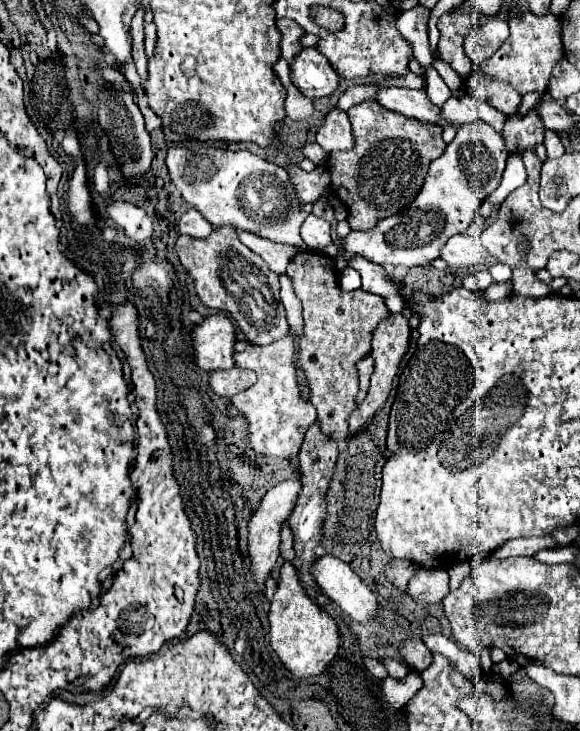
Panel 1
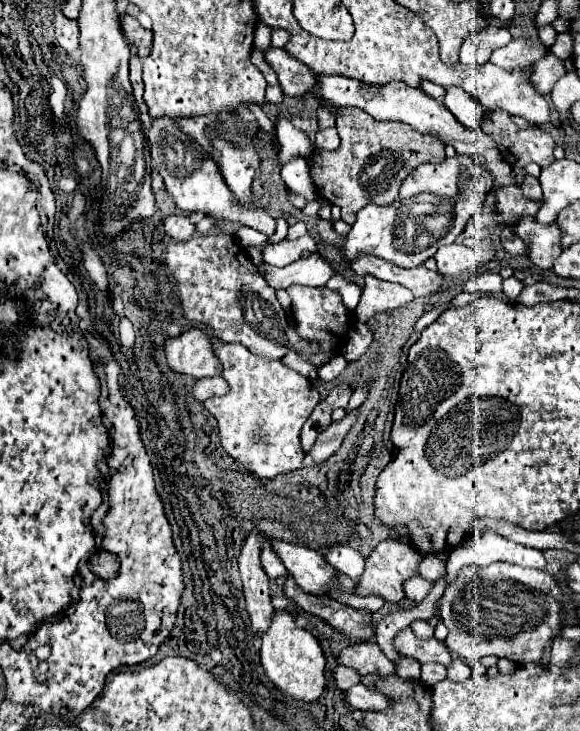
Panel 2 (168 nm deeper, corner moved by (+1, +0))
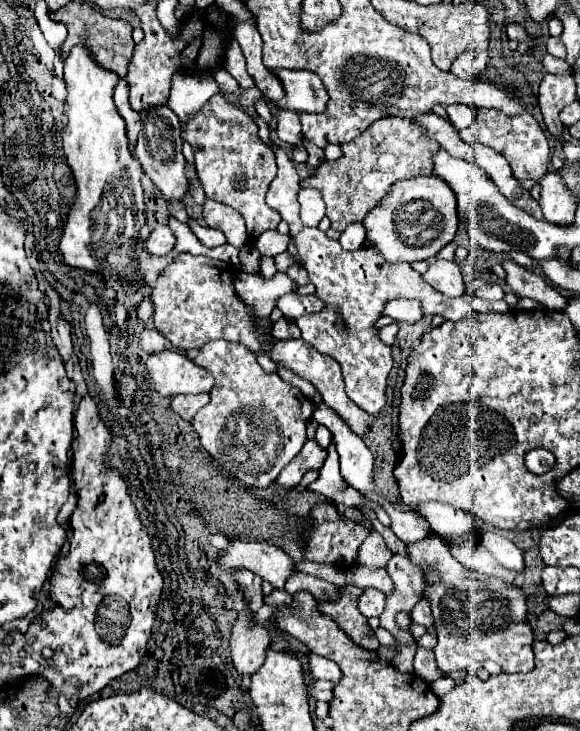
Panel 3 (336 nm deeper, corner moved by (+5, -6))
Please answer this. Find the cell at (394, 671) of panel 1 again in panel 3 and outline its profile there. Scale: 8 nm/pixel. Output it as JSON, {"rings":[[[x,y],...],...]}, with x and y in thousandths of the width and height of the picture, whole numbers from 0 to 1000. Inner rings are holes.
{"rings":[[[533,896],[533,926],[536,929],[560,929],[571,934],[581,934],[581,929],[588,926],[588,918],[581,912],[581,907],[574,907],[571,902],[550,899],[550,896]]]}

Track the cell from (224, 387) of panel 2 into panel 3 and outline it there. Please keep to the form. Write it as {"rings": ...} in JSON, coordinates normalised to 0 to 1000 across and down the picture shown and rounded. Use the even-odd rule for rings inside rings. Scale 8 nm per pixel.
{"rings":[[[305,540],[295,546],[295,562],[305,565],[312,573],[329,576],[336,565],[360,551],[360,540]]]}

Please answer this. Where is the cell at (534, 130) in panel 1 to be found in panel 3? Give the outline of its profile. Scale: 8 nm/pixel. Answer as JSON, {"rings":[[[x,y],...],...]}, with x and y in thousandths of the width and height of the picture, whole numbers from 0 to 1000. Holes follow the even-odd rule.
{"rings":[[[822,149],[822,160],[816,166],[816,171],[809,171],[805,176],[791,179],[795,190],[802,196],[812,196],[812,198],[840,198],[847,204],[853,204],[857,209],[871,212],[871,218],[878,220],[881,231],[884,231],[884,239],[902,248],[902,245],[919,245],[919,248],[929,248],[940,237],[945,234],[945,226],[948,223],[948,201],[943,187],[929,168],[909,155],[902,152],[898,157],[871,157],[857,149]]]}

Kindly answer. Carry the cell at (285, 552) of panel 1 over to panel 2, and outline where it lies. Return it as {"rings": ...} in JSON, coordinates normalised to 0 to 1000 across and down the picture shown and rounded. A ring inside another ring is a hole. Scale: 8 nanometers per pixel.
{"rings":[[[453,746],[453,754],[450,754],[450,773],[457,778],[457,784],[467,789],[467,792],[478,792],[484,787],[495,787],[495,778],[488,773],[488,767],[478,762],[478,756],[467,751],[467,746]]]}

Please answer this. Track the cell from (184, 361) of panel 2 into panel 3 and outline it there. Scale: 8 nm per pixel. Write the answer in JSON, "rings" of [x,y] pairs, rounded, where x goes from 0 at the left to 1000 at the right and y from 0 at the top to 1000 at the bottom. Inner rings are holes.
{"rings":[[[309,480],[267,483],[253,491],[250,502],[267,535],[281,543],[312,538],[360,538],[367,529],[367,516]]]}

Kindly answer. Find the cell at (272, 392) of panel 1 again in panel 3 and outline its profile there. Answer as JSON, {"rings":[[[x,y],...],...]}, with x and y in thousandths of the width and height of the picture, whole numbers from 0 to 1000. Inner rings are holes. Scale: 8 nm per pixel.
{"rings":[[[388,464],[360,466],[329,486],[329,494],[360,508],[371,518],[371,527],[360,538],[364,549],[347,562],[340,562],[333,573],[333,587],[343,595],[347,611],[384,642],[391,642],[426,666],[464,666],[478,655],[484,642],[519,617],[526,606],[526,581],[536,573],[540,551],[526,540],[519,540],[509,529],[491,524],[478,510],[457,510],[443,497],[440,486],[416,469],[395,469]]]}

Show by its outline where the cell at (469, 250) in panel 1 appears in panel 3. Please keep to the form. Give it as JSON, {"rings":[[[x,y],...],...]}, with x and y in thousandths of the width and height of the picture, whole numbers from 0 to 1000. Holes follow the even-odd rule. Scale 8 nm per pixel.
{"rings":[[[743,354],[740,368],[726,376],[733,387],[764,401],[767,406],[791,406],[802,401],[802,387],[795,379],[795,368],[784,357]]]}

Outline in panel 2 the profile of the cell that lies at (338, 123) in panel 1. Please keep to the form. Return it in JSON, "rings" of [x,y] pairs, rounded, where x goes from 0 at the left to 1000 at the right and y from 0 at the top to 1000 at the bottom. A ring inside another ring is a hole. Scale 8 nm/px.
{"rings":[[[578,174],[567,176],[550,176],[543,185],[543,198],[550,204],[564,204],[564,207],[578,207],[584,201],[584,182]]]}

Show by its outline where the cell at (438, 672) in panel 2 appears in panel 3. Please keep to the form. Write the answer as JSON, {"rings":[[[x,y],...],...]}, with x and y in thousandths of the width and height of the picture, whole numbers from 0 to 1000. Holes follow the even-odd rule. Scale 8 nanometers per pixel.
{"rings":[[[743,732],[716,743],[702,743],[702,762],[712,773],[740,770],[757,787],[757,798],[733,800],[733,819],[743,828],[750,844],[750,860],[757,880],[747,893],[757,915],[774,923],[781,918],[805,915],[816,904],[853,904],[871,921],[912,921],[916,918],[916,885],[919,863],[905,850],[909,822],[898,806],[850,792],[840,787],[822,787],[809,781],[798,770],[774,756],[774,751]]]}

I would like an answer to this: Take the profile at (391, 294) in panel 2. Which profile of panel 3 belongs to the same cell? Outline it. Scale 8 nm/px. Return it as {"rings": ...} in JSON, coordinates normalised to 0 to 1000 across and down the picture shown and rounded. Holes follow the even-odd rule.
{"rings":[[[681,409],[681,412],[671,412],[664,417],[660,431],[671,431],[681,439],[695,439],[695,442],[719,442],[719,439],[729,436],[726,415],[719,409]]]}

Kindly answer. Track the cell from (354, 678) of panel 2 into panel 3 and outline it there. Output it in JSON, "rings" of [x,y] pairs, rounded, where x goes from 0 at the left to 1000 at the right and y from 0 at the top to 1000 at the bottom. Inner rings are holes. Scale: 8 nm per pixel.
{"rings":[[[543,932],[536,940],[536,951],[543,959],[564,959],[571,953],[571,940],[574,934],[567,932]]]}

